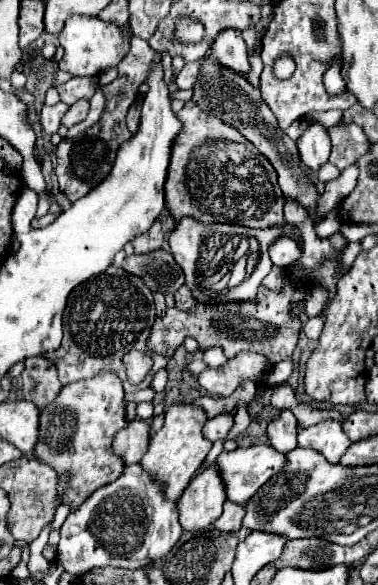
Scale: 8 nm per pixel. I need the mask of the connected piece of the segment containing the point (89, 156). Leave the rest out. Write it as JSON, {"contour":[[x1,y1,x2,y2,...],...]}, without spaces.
{"contour":[[138,37,130,39,130,51,128,55,120,61,118,67,118,77,108,83,102,85,102,93,106,97,106,107,104,113,100,117,100,121,92,127,88,127,84,133,80,133,78,137,70,139,70,141,62,141,58,145,56,157,58,157,58,167,56,167,56,181,58,181,58,191,70,201,78,201,80,197,88,195,88,191,92,191,96,185,100,185,100,181,106,179,108,171,112,169,112,163,116,159,116,151,118,147,130,139,130,131,126,127,126,113,128,107,134,103,138,87,146,81,146,73,152,67,152,63,160,61,162,55,152,51,152,47]]}

